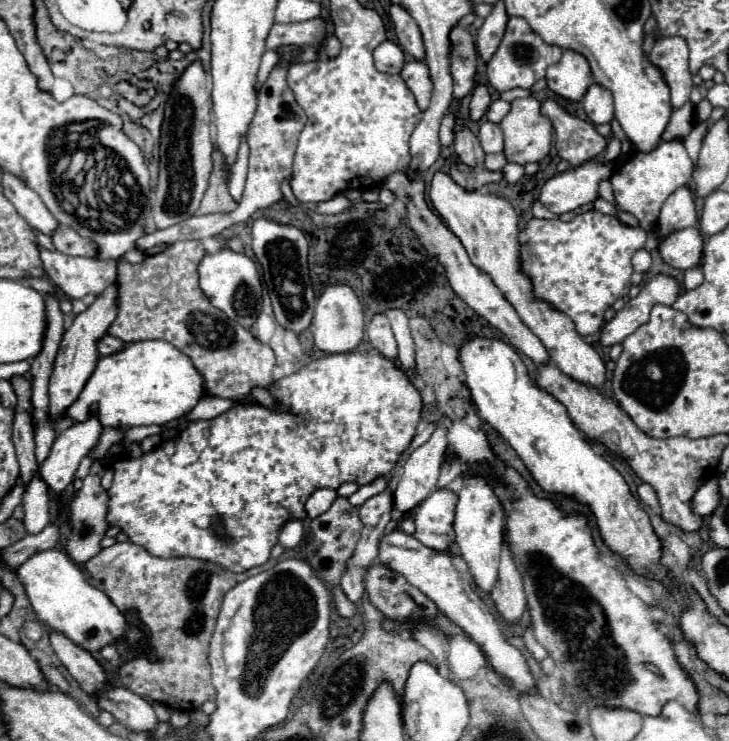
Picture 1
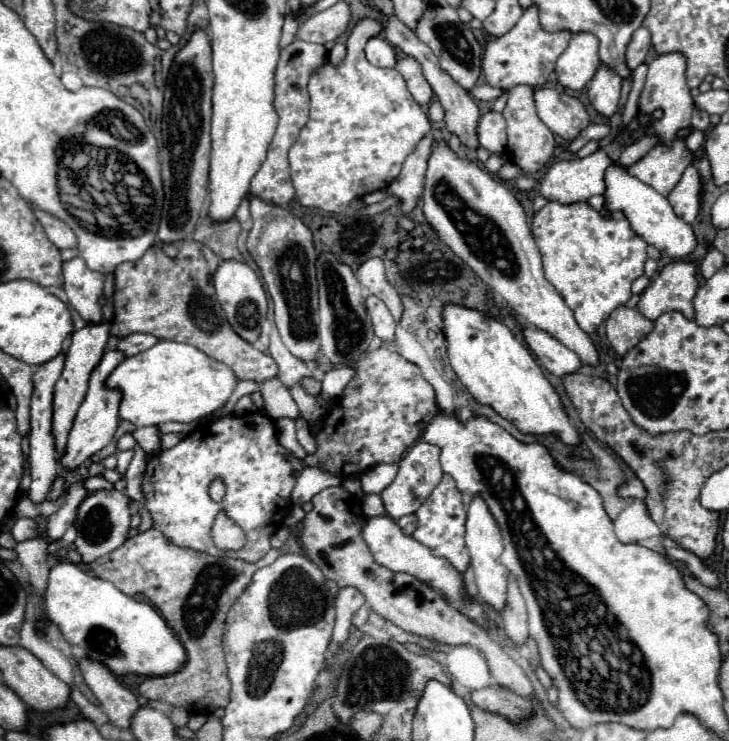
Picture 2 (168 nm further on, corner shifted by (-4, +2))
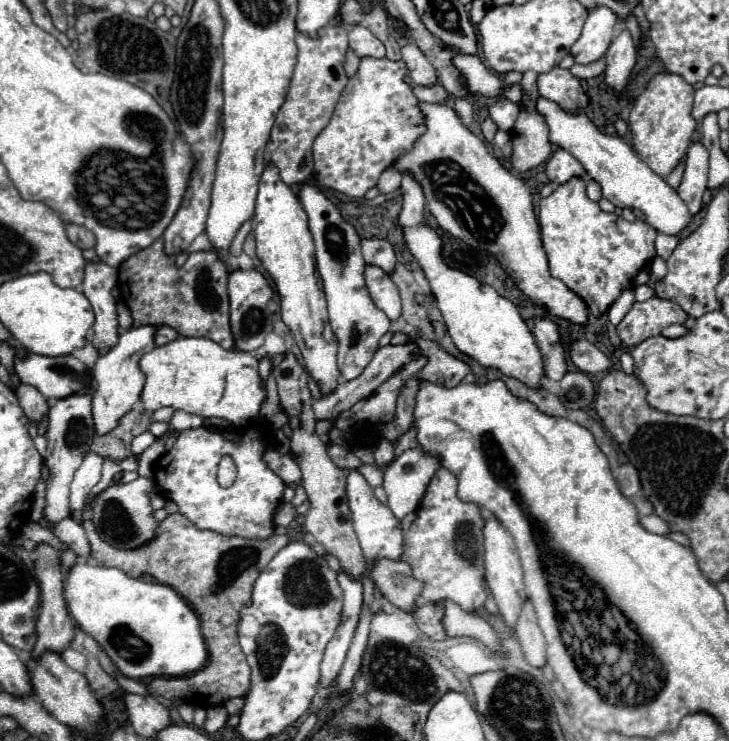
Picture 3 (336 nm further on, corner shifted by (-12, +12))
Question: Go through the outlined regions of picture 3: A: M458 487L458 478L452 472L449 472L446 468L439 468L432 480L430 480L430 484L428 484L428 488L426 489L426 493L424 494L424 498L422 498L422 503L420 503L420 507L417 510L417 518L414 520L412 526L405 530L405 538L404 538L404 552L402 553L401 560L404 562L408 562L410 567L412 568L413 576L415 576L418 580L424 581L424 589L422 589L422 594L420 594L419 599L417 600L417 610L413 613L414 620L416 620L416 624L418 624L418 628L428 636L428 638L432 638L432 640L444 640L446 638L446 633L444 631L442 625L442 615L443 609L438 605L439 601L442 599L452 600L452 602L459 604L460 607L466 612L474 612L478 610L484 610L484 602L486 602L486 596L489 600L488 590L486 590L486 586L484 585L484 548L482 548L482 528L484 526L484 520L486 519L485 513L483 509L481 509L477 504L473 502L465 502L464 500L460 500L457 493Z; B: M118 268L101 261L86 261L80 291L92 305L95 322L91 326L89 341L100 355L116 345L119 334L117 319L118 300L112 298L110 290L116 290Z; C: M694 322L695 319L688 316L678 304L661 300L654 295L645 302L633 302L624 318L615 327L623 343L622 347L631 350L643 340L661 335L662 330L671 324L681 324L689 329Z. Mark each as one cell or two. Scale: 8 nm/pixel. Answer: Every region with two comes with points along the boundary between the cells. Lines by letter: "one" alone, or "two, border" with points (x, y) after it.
A: one
B: one
C: one

